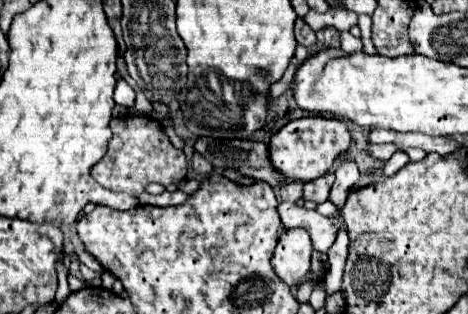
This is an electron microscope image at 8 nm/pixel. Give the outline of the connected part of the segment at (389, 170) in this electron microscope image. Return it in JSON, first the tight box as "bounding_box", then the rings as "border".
{"bounding_box":[383,151,408,177],"border":[[[396,151],[388,161],[385,162],[383,175],[389,177],[394,175],[398,169],[402,169],[406,163],[408,163],[408,155],[404,151]]]}

